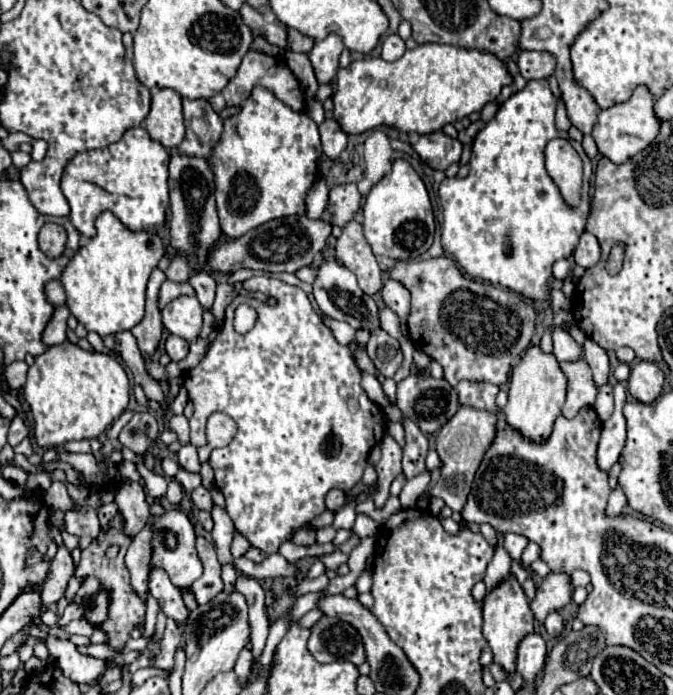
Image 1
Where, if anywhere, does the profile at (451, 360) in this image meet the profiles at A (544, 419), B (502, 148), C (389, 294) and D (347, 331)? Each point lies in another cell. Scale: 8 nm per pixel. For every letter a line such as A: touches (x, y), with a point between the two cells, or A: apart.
A: touches (515, 365)
B: touches (482, 279)
C: touches (409, 294)
D: apart

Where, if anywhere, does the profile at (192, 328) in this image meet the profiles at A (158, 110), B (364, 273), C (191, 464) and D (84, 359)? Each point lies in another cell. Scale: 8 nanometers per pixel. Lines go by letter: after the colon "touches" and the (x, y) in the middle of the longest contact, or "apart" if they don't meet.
A: apart
B: apart
C: apart
D: apart

